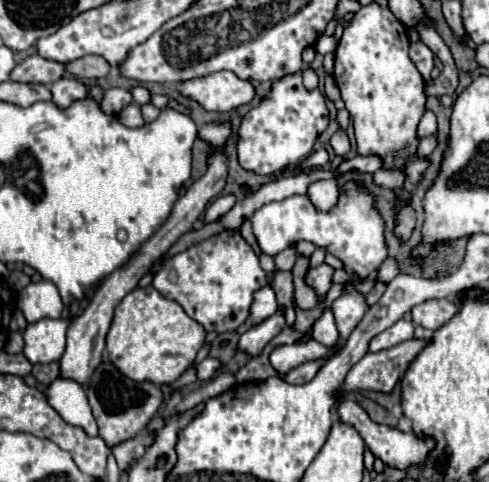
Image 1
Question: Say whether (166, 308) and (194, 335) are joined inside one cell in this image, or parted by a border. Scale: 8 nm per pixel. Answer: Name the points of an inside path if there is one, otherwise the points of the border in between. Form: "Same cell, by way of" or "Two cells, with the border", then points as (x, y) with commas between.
Same cell, by way of (161, 330), (182, 339)

